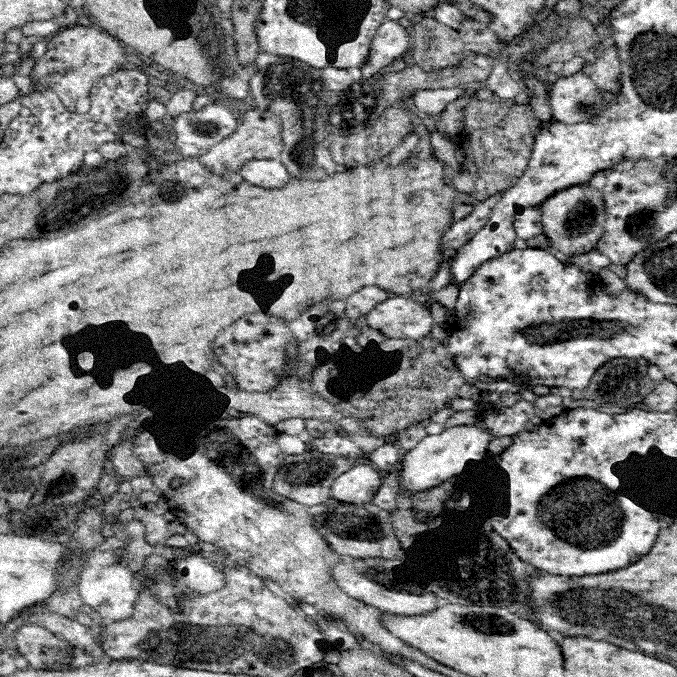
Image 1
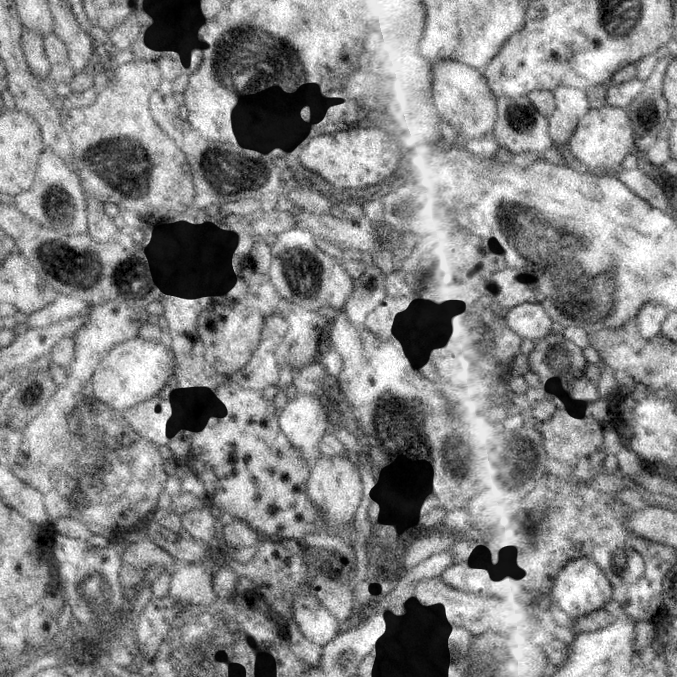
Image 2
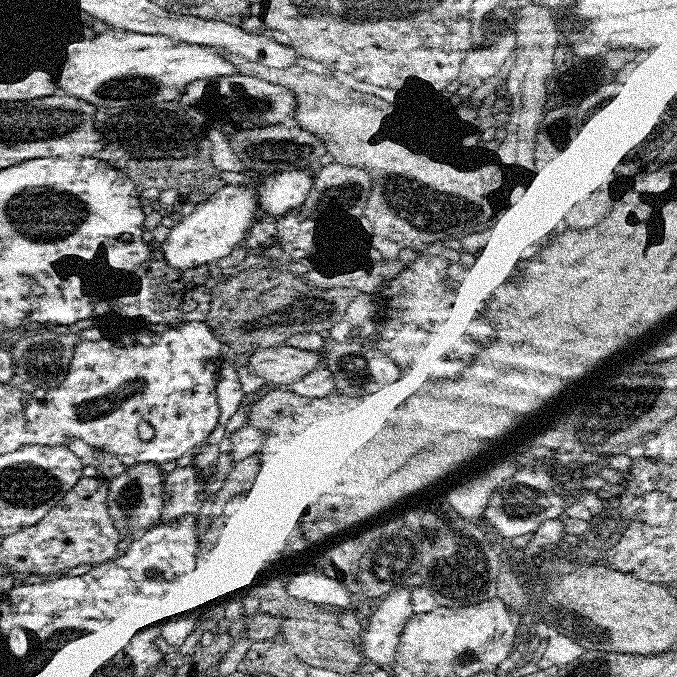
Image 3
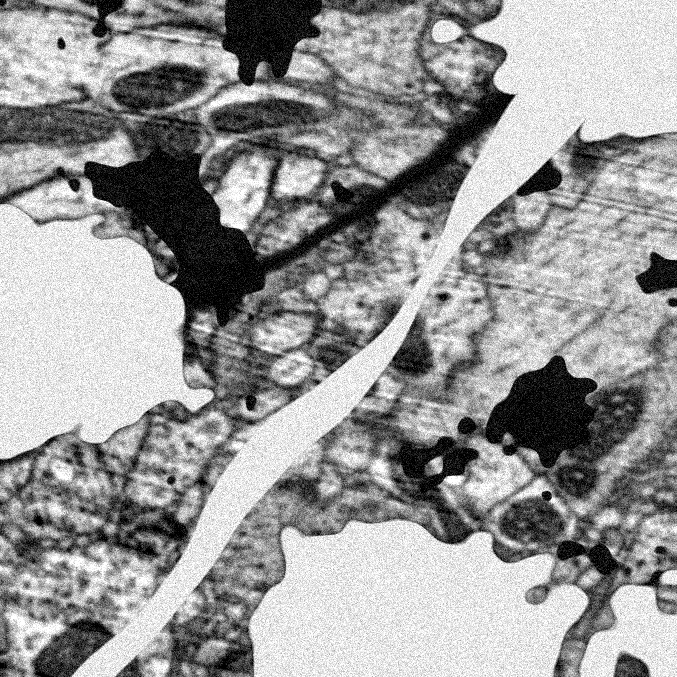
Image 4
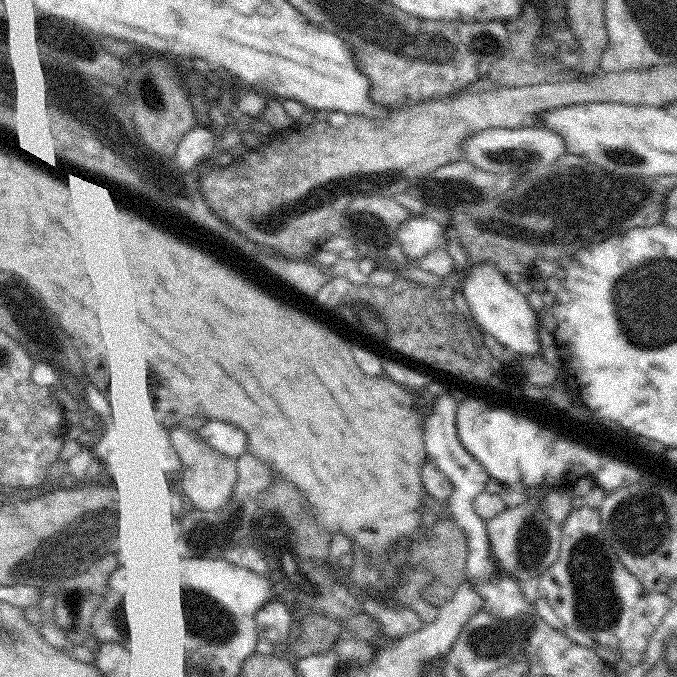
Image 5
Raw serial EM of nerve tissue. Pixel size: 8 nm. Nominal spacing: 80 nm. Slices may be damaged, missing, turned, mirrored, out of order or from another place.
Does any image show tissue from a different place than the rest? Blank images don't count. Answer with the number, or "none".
2

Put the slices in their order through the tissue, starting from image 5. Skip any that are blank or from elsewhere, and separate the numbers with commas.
5, 1, 3, 4

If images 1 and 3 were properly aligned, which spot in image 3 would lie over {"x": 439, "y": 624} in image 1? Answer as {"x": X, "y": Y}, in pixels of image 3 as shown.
{"x": 158, "y": 75}

